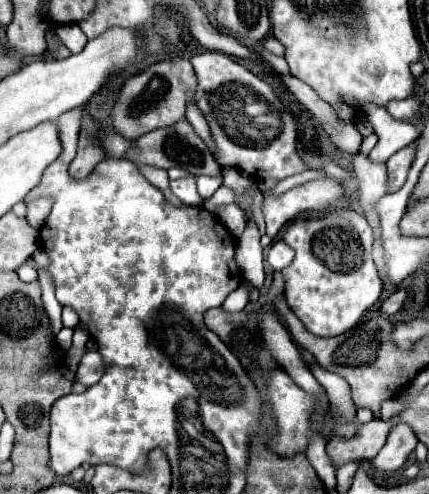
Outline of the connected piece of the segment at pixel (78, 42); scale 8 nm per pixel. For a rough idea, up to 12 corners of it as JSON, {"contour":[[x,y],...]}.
{"contour":[[59,25],[57,37],[79,53],[87,37],[77,25]]}

